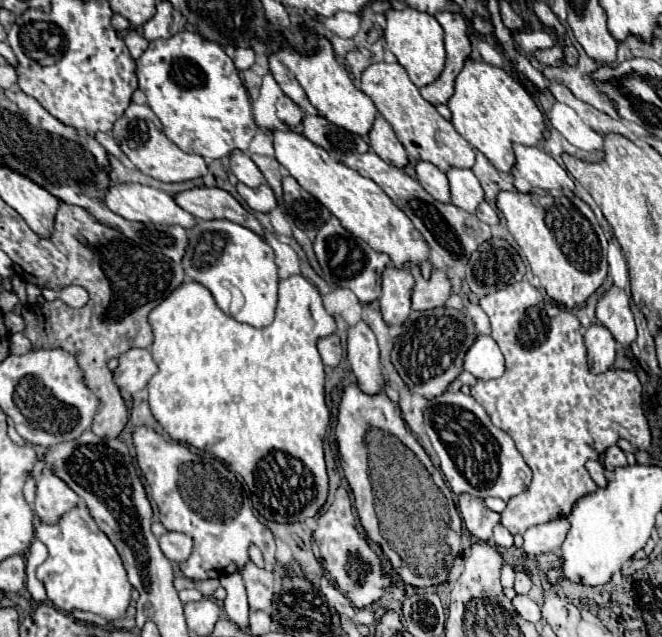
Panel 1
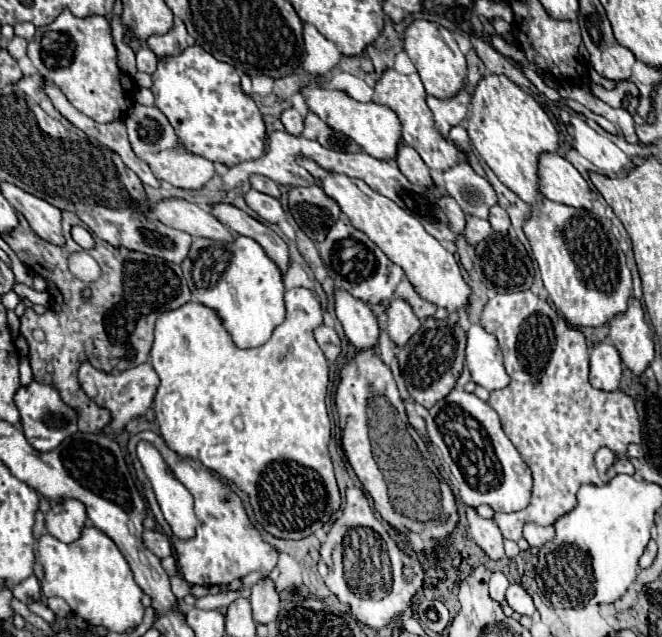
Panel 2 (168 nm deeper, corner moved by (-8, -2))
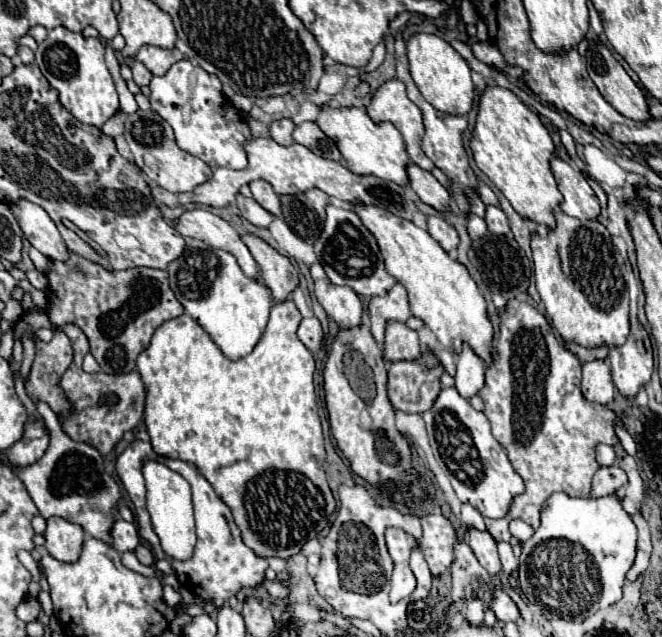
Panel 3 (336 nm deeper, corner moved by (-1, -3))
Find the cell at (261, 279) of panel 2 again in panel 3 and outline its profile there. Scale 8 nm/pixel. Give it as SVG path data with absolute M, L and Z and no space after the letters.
M187 238L181 258L173 260L167 272L175 298L229 360L239 360L255 348L267 326L273 300L261 282L245 278L233 254L209 248L201 240Z

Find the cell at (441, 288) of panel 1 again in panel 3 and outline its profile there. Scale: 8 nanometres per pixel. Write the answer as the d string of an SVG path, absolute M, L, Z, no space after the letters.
M395 284L387 292L387 296L371 298L369 316L371 316L371 334L381 344L385 336L385 324L389 320L405 322L411 316L409 302L407 302L407 290L401 284Z

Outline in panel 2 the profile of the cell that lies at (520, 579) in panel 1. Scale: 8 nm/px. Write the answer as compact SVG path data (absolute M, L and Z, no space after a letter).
M514 583L514 585L508 587L508 591L506 591L506 601L508 601L508 605L510 605L516 613L522 613L522 615L532 617L532 613L536 611L532 597L528 595L528 591L526 591L520 583Z

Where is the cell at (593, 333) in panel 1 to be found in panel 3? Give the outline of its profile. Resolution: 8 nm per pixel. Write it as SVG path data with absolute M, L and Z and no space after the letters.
M595 360L583 364L583 396L595 404L611 404L615 396L615 384L611 378L609 364L605 360Z

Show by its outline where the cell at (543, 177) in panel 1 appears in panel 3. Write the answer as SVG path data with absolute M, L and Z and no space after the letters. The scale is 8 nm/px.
M561 158L551 160L551 170L563 194L561 210L579 220L597 220L601 206L599 206L599 198L595 200L595 192L589 186L587 178L579 170L573 170Z

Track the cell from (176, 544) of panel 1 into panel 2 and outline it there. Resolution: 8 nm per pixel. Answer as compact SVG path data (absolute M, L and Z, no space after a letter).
M144 531L144 545L156 553L160 559L164 557L170 557L172 555L172 545L170 545L170 539L164 535L164 533L158 533L158 531Z

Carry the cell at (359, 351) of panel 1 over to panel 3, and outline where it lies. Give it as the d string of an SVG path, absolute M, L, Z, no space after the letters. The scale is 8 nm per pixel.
M319 262L311 266L311 278L315 282L315 296L319 304L341 328L361 324L361 312L363 312L361 300L349 286L337 286L329 282Z

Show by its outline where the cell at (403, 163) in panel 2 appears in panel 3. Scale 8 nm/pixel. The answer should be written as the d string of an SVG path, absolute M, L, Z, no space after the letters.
M409 164L407 174L409 174L411 188L417 192L417 196L425 204L433 206L439 212L449 212L451 210L451 194L449 194L449 190L445 186L441 186L431 172Z

